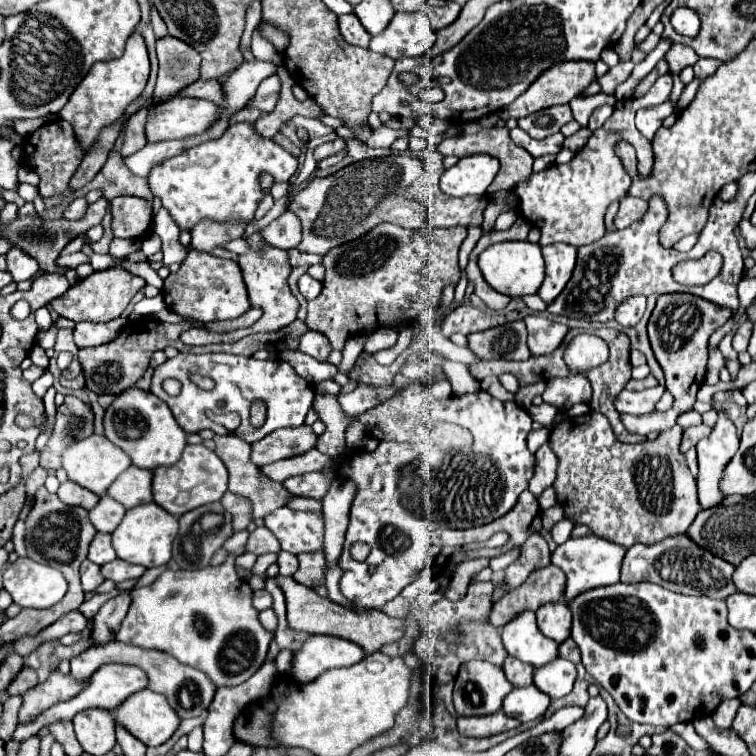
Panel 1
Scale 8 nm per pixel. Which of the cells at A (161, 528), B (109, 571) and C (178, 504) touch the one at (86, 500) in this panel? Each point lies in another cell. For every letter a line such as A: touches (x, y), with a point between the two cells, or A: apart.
A: apart
B: apart
C: apart

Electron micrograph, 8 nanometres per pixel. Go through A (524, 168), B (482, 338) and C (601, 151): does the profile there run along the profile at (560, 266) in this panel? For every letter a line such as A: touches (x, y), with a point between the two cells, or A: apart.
A: apart
B: apart
C: touches (561, 242)

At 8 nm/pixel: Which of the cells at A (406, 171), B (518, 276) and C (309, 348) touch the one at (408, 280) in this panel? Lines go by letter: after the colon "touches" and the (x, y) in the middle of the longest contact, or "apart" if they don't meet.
A: touches (371, 229)
B: apart
C: touches (323, 336)

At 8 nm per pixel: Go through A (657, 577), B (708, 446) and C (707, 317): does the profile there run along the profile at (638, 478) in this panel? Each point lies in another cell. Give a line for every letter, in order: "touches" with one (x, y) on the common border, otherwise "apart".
A: touches (656, 542)
B: touches (697, 495)
C: touches (668, 429)

